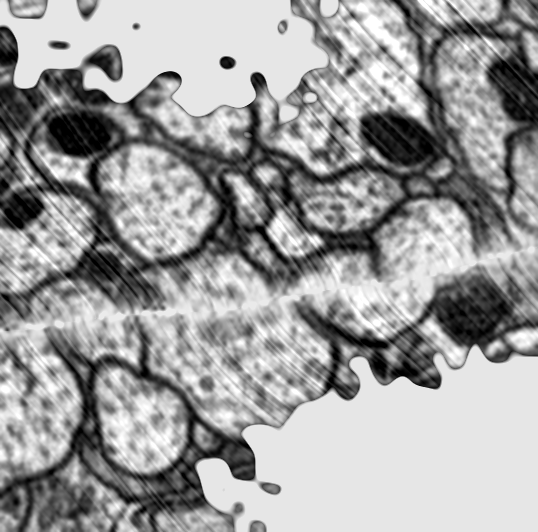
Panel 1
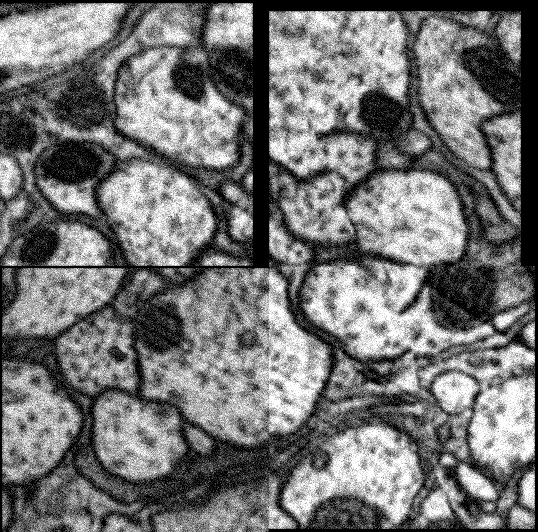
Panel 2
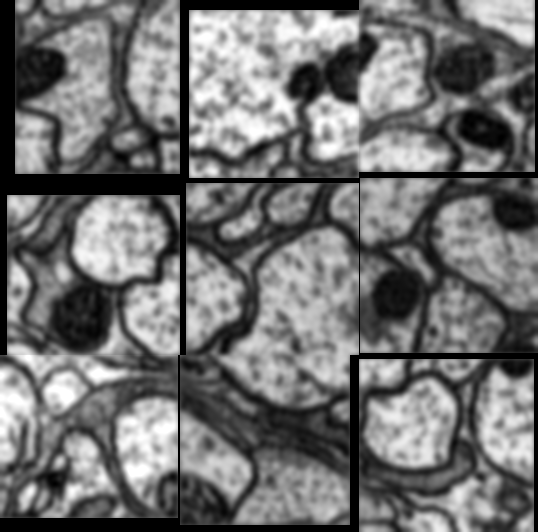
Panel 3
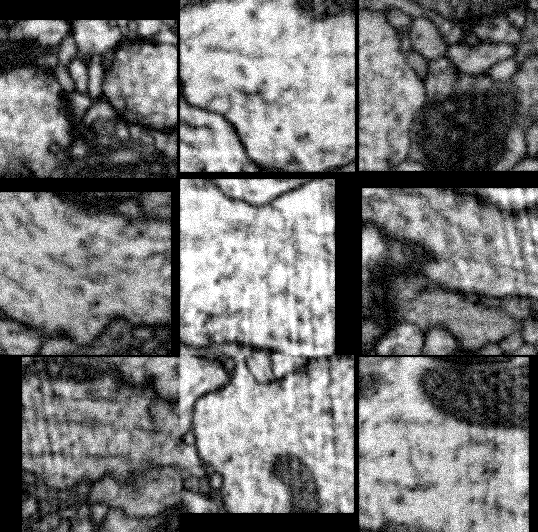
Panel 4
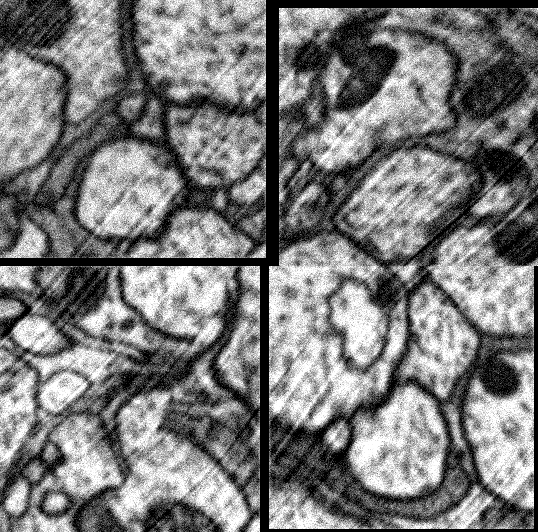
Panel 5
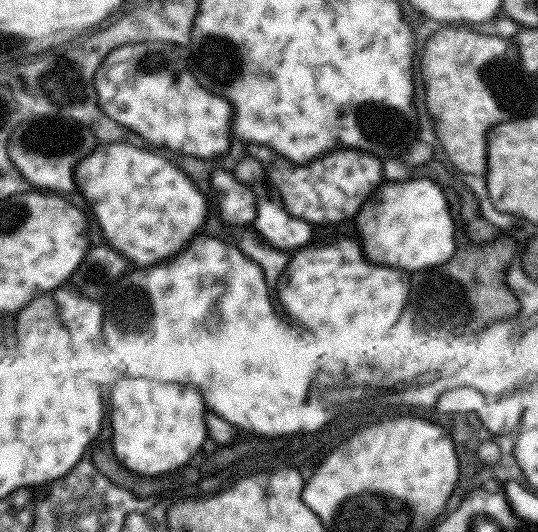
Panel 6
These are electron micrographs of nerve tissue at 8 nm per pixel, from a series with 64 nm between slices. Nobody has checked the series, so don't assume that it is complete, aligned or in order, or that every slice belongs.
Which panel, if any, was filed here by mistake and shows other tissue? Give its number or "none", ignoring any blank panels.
4

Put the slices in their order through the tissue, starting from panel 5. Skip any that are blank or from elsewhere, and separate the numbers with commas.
5, 3, 2, 6, 1

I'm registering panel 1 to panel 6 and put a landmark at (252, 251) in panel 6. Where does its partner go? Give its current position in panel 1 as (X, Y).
(259, 256)

